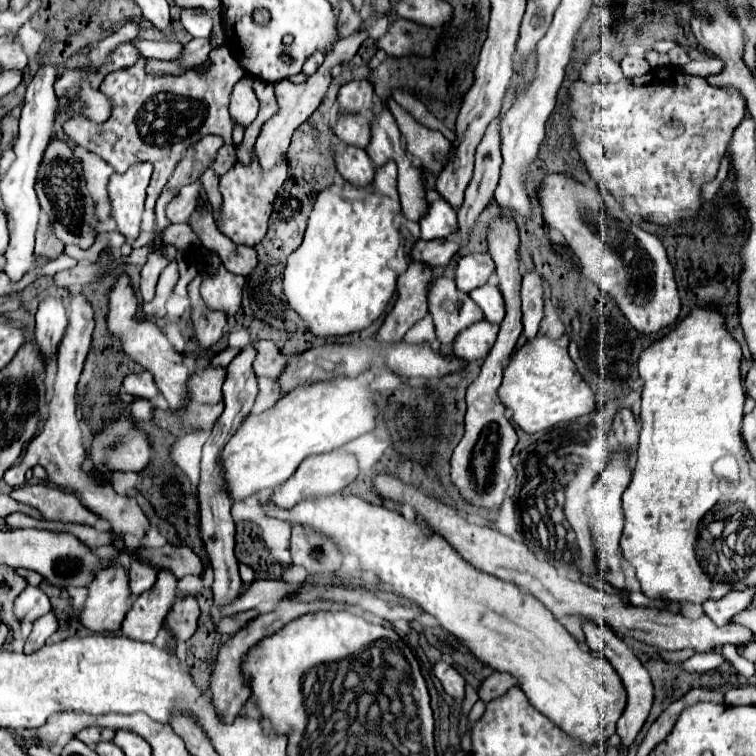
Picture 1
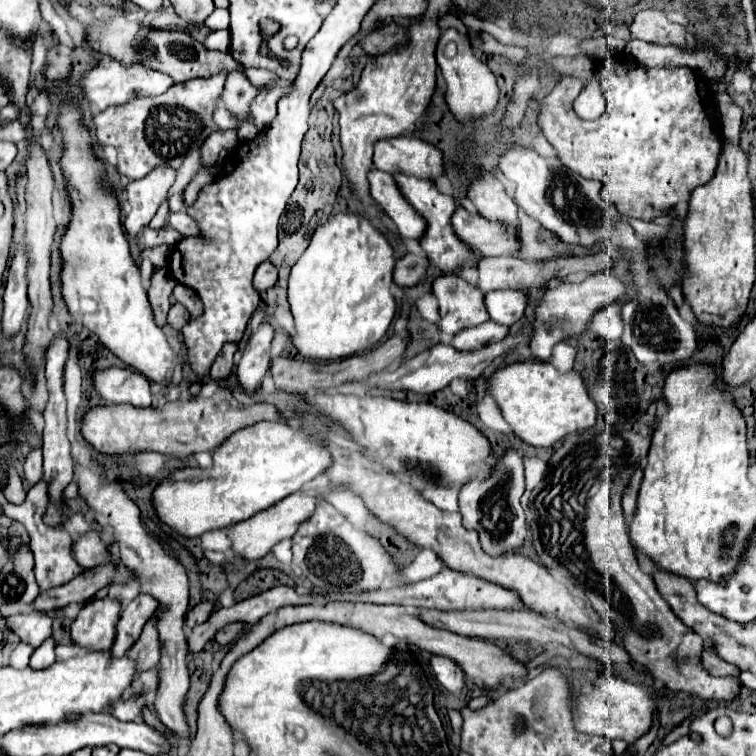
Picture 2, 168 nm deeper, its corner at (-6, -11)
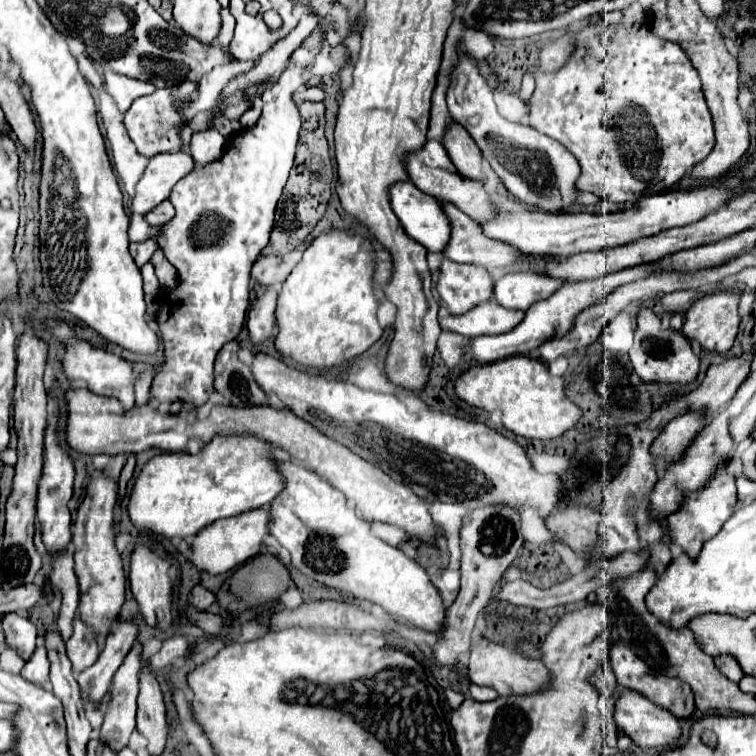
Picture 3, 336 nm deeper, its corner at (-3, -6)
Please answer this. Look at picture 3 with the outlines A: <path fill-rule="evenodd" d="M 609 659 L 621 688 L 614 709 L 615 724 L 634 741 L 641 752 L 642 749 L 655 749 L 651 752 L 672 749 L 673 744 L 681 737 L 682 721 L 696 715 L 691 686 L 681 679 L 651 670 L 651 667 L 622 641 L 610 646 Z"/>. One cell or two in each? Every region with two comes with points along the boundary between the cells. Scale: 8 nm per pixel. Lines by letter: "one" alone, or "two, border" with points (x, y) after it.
A: two, border (621, 689), (624, 687), (638, 691), (644, 697), (674, 714), (681, 721)

